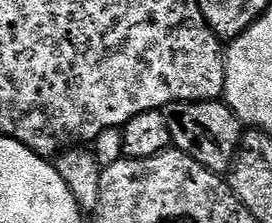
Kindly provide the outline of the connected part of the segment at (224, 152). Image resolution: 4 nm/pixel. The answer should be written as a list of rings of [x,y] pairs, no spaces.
[[[187,102],[171,104],[165,109],[166,125],[171,145],[177,151],[191,156],[209,172],[229,173],[237,155],[244,131],[237,116],[222,102]]]

